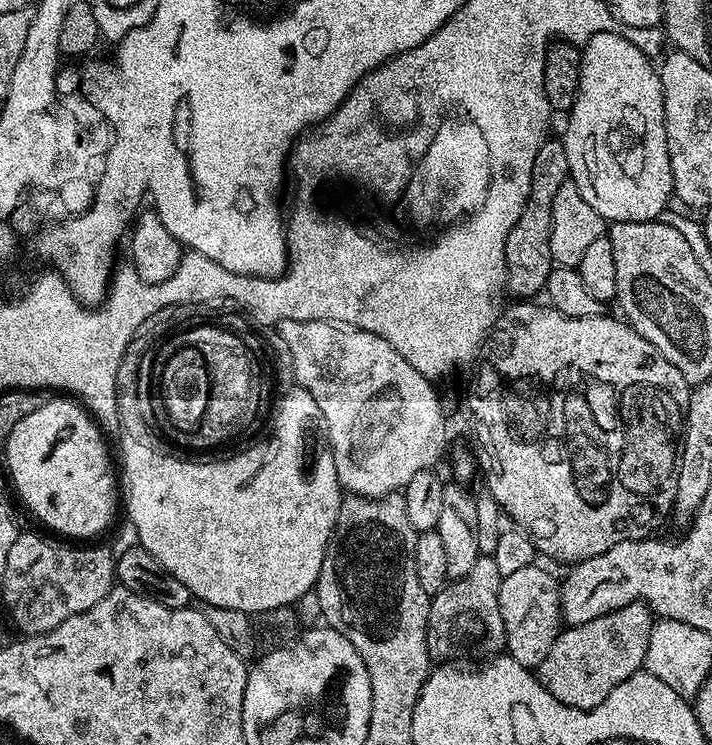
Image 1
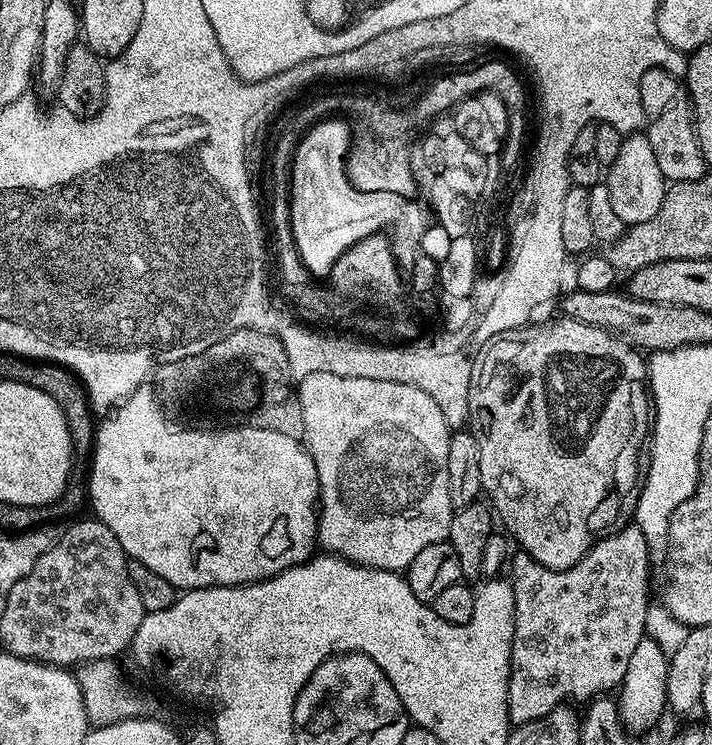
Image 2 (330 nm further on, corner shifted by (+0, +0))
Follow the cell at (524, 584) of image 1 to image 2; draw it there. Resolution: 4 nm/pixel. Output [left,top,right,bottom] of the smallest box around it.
[508,522,650,726]

